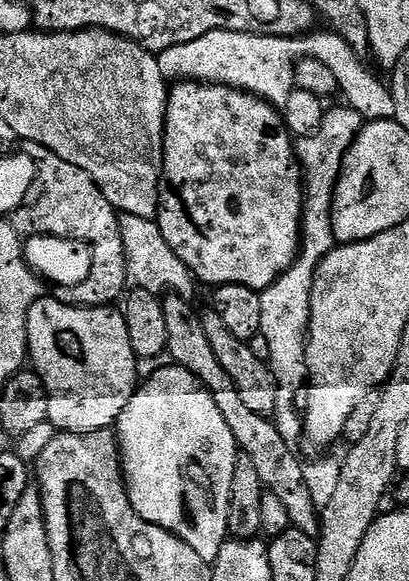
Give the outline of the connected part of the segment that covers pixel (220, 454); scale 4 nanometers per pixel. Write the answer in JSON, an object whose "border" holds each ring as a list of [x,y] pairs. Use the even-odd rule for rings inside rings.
{"border":[[[177,365],[169,366],[160,368],[147,383],[145,380],[135,390],[134,396],[130,398],[128,405],[124,409],[124,413],[120,413],[118,418],[116,434],[122,456],[122,473],[126,476],[126,492],[132,501],[132,509],[136,509],[136,513],[140,513],[140,517],[144,517],[144,521],[148,521],[152,525],[161,525],[166,531],[171,531],[176,537],[180,537],[185,543],[192,545],[192,549],[196,549],[196,553],[200,553],[200,557],[206,564],[213,565],[218,560],[218,554],[221,553],[223,545],[228,542],[230,529],[228,513],[230,512],[232,479],[233,474],[236,473],[236,461],[240,454],[238,442],[236,437],[232,435],[232,429],[228,427],[228,421],[224,421],[224,416],[220,413],[220,409],[216,409],[216,401],[212,401],[212,397],[204,390],[198,378],[182,367]]]}

